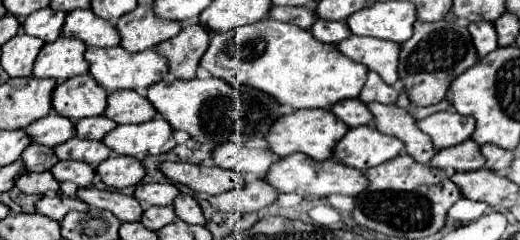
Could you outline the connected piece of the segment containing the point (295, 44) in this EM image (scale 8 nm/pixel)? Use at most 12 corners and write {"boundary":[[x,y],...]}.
{"boundary":[[272,19],[216,33],[200,67],[294,109],[358,97],[368,69]]}

